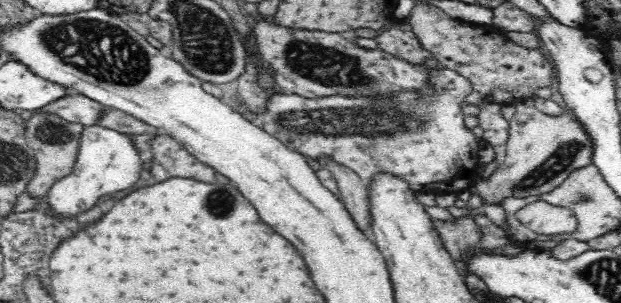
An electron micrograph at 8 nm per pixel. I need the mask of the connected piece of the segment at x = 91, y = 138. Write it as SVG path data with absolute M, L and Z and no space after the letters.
M83 126L83 134L79 140L79 160L71 176L61 178L49 190L49 204L55 212L63 212L65 216L73 216L83 212L85 208L95 206L103 194L119 192L133 186L139 180L141 172L141 156L135 148L133 134L109 130L103 126Z

